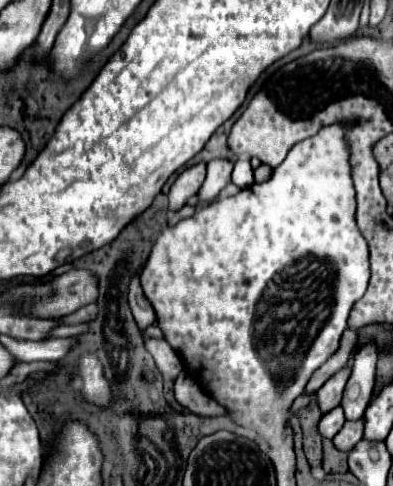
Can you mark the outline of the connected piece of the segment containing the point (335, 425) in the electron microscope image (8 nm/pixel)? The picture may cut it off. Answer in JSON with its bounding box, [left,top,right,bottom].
[318,407,346,439]

